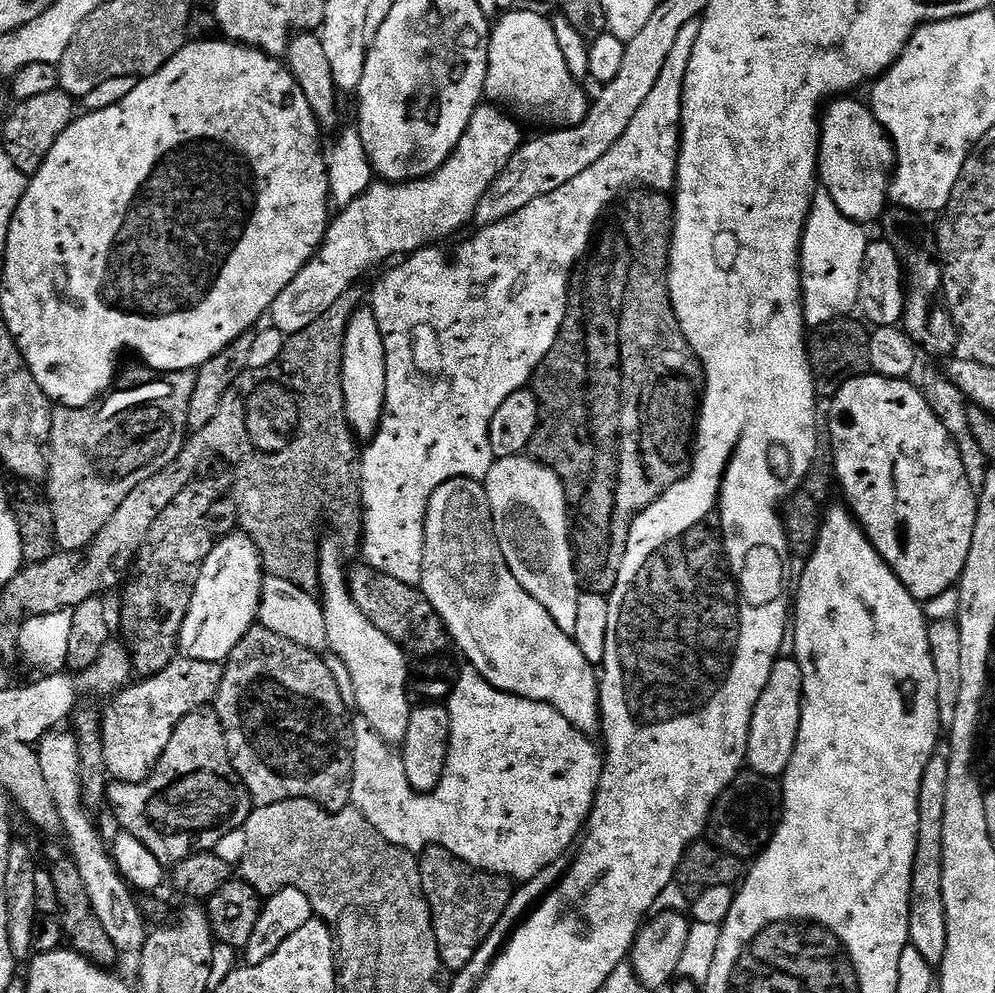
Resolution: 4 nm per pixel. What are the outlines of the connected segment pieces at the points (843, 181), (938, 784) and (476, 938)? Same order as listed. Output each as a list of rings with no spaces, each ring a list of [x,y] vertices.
[[[836,98],[823,109],[820,122],[820,166],[818,180],[823,191],[834,198],[838,210],[846,214],[846,218],[868,226],[871,220],[879,221],[886,211],[889,203],[888,186],[894,175],[896,153],[892,141],[884,127],[876,121],[876,116],[867,103],[852,98]]]
[[[937,754],[927,764],[919,790],[919,846],[916,848],[914,870],[911,880],[910,928],[906,931],[911,945],[916,947],[928,962],[938,966],[945,957],[946,920],[945,904],[942,902],[942,821],[944,818],[944,795],[948,779],[948,759]]]
[[[432,846],[419,857],[420,873],[424,896],[432,911],[432,925],[440,951],[440,962],[449,973],[455,974],[465,968],[474,958],[474,954],[484,943],[484,939],[492,933],[494,926],[502,918],[506,906],[512,901],[513,885],[505,877],[486,872],[458,859],[446,849]]]

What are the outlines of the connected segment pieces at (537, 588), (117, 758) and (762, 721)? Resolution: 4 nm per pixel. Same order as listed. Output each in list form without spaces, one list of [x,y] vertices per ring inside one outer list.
[[[521,454],[518,456],[507,456],[506,458],[502,458],[501,460],[496,460],[492,465],[492,469],[490,470],[490,474],[483,480],[483,486],[486,490],[486,494],[488,495],[488,505],[490,506],[490,514],[492,515],[492,525],[494,526],[494,534],[496,535],[496,541],[498,542],[498,546],[502,550],[502,554],[506,558],[506,562],[510,566],[510,570],[514,574],[514,578],[518,578],[518,582],[522,585],[523,588],[526,589],[533,598],[542,607],[544,607],[550,615],[556,619],[556,624],[566,633],[567,636],[575,637],[576,631],[574,630],[574,625],[578,623],[578,618],[575,614],[568,614],[568,616],[564,616],[564,611],[569,611],[570,601],[577,595],[577,588],[574,586],[574,578],[572,576],[572,564],[568,564],[568,544],[564,544],[564,542],[568,538],[568,532],[566,530],[566,525],[564,525],[566,516],[566,503],[564,500],[564,496],[560,496],[560,484],[556,484],[556,476],[552,476],[552,472],[544,472],[544,468],[536,468],[539,460],[533,460],[529,458],[527,455]]]
[[[177,658],[166,670],[137,679],[115,693],[107,701],[108,709],[103,709],[100,722],[107,775],[122,784],[141,784],[152,775],[178,724],[187,715],[215,701],[221,671],[220,664]]]
[[[777,659],[772,668],[770,682],[758,700],[755,713],[751,718],[751,730],[748,735],[746,762],[749,769],[763,776],[773,777],[779,772],[782,776],[788,769],[797,742],[797,732],[801,724],[803,695],[801,692],[800,667],[795,659]]]

